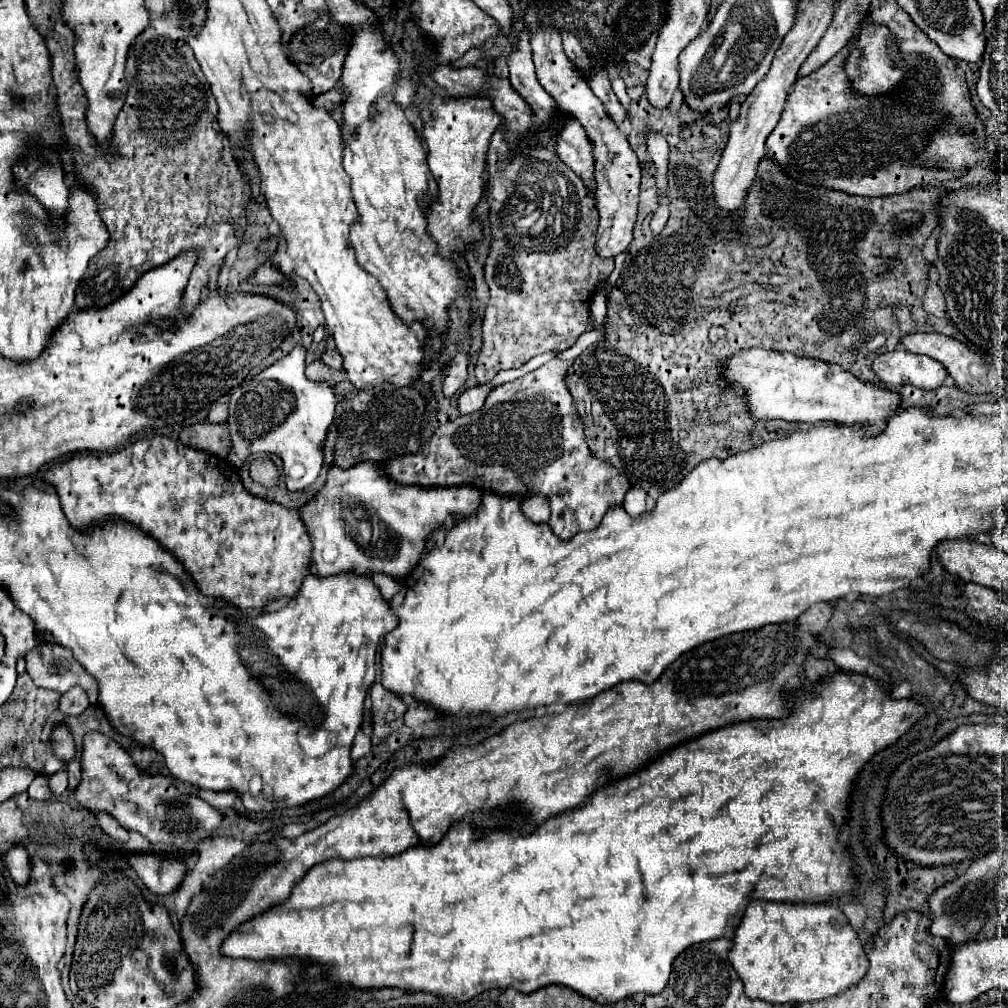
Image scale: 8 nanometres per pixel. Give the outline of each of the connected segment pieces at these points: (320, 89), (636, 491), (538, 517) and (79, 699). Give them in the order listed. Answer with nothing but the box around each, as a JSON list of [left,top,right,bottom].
[[290,17,350,95],[624,487,646,515],[522,495,550,523],[60,687,88,715]]

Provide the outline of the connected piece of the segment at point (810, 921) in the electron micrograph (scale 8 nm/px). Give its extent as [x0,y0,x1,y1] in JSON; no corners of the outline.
[730,901,870,1003]

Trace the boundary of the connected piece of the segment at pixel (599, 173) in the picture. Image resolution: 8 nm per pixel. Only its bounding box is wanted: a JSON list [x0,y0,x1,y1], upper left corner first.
[532,25,642,257]

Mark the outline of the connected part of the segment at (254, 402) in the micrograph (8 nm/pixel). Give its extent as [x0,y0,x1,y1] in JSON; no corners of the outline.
[226,343,336,491]

